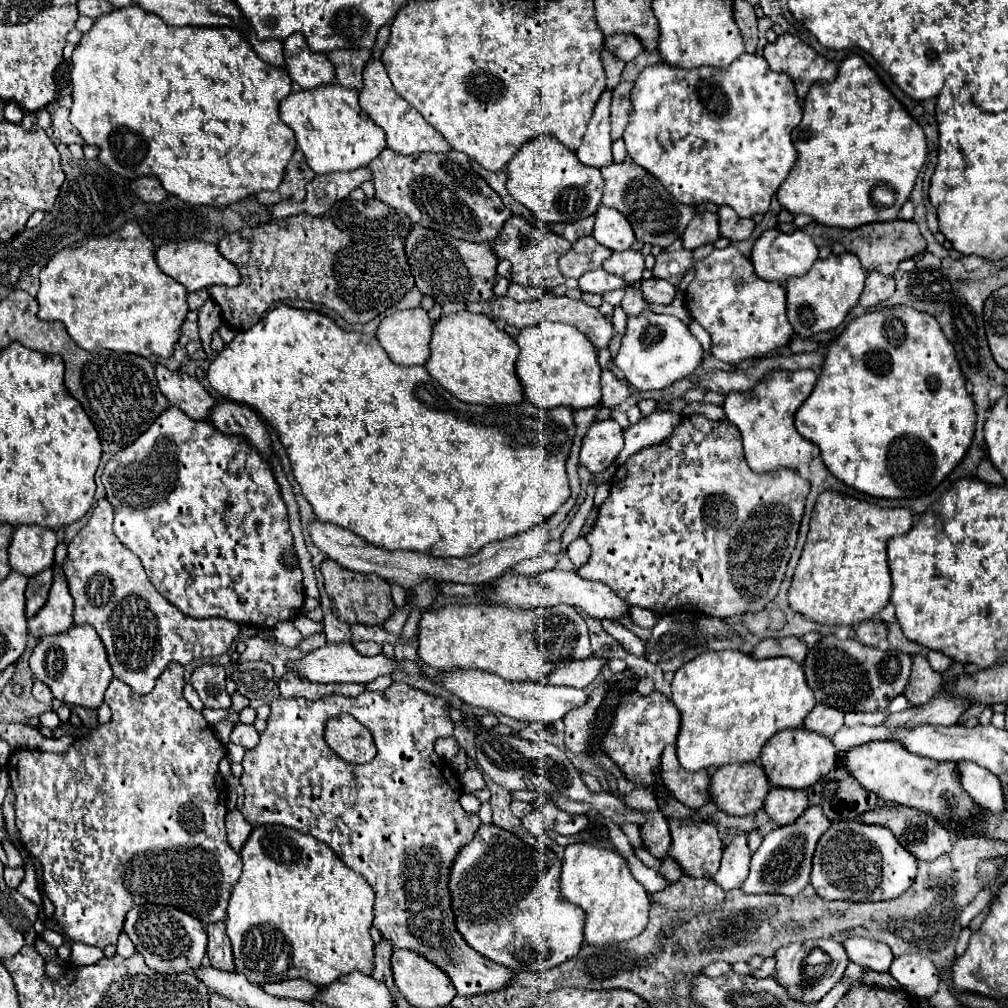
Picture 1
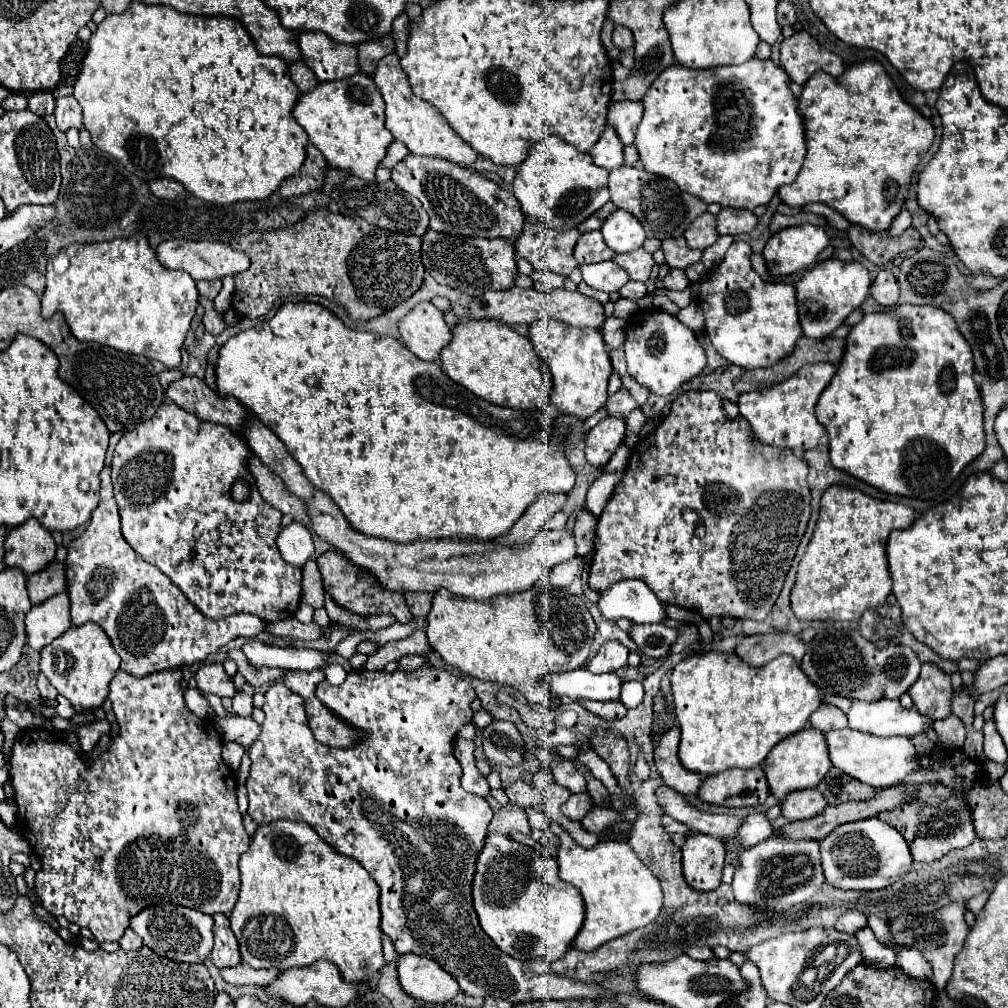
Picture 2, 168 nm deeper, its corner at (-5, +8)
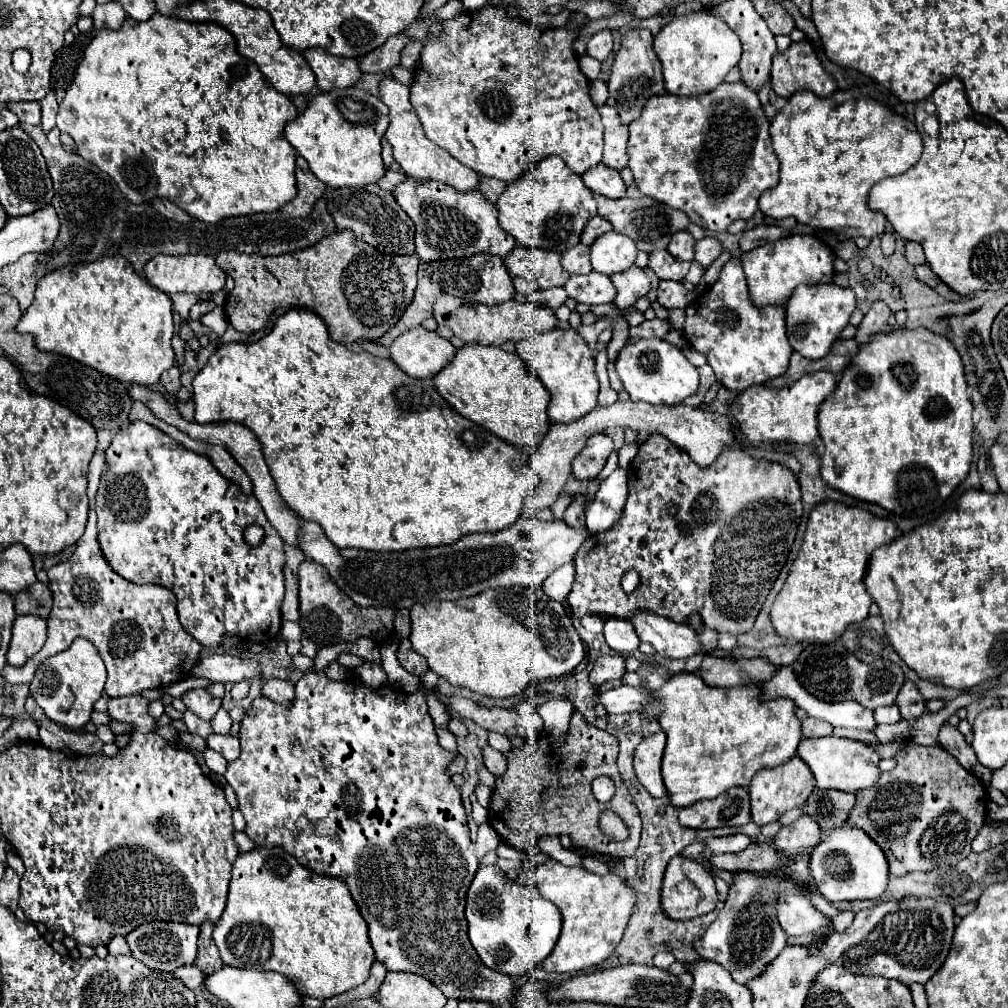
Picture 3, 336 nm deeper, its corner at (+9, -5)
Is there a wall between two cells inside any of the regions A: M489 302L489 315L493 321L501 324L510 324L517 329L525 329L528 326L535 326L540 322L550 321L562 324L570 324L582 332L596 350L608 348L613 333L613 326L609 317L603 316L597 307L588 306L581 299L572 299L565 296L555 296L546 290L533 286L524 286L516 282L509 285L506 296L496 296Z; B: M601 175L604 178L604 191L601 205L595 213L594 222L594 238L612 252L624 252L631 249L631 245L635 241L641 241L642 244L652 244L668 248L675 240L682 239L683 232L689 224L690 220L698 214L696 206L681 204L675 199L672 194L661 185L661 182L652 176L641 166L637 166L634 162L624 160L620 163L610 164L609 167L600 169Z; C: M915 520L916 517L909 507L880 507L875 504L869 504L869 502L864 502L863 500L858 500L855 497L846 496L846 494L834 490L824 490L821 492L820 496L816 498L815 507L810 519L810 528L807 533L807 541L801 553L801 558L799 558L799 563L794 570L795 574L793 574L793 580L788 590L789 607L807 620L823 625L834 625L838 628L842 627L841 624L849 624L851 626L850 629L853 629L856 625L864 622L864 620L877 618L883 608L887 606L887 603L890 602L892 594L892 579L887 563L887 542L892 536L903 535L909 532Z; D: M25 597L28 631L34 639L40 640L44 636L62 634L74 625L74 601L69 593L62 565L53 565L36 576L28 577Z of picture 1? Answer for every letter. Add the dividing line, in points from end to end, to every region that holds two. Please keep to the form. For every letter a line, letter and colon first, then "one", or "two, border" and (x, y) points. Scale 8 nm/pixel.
A: two, border (546, 291), (536, 299), (522, 301), (506, 295)
B: two, border (601, 205), (603, 204), (618, 210), (632, 227), (636, 240)
C: one
D: two, border (52, 568), (52, 583), (46, 602), (28, 618)

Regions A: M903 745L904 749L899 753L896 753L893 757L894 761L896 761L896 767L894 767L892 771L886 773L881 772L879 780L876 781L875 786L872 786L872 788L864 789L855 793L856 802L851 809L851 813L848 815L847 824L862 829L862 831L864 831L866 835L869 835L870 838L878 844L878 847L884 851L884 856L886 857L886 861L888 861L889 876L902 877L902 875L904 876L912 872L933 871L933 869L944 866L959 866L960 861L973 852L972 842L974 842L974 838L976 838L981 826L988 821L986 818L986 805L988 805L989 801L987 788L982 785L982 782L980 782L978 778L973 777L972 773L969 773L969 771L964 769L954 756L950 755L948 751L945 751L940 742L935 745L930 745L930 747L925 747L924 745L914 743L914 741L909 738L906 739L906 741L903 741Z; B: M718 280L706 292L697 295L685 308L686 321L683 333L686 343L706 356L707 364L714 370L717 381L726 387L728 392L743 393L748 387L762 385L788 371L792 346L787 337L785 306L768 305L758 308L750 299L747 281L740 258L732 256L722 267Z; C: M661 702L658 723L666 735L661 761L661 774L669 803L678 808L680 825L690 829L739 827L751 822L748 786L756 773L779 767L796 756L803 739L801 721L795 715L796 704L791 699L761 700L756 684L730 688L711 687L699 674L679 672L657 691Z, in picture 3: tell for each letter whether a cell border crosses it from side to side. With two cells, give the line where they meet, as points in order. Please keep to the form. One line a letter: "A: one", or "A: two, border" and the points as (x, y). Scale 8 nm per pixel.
A: one
B: one
C: two, border (746, 788), (744, 786), (732, 786), (711, 799), (698, 800), (678, 810)

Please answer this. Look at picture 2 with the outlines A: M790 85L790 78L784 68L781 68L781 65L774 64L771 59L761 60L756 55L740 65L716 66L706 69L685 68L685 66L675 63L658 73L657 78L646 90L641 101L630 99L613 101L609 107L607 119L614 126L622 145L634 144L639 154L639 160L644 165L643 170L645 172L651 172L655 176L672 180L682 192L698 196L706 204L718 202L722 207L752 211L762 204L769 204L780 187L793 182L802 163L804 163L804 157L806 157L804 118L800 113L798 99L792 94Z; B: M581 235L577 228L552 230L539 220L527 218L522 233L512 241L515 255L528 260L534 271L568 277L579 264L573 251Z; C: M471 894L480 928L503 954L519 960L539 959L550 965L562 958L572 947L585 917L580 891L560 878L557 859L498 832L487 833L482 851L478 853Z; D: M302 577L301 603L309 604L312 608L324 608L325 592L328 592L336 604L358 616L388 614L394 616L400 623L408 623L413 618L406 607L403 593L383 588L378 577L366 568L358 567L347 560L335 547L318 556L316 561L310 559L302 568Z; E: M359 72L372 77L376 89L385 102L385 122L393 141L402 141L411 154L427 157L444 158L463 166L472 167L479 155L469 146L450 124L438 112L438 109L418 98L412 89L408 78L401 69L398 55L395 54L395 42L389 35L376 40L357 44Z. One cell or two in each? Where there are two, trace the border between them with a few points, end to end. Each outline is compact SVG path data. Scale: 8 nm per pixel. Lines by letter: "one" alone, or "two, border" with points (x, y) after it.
A: two, border (641, 100), (643, 113), (634, 130), (633, 143)
B: one
C: one
D: two, border (315, 561), (320, 576), (325, 591)
E: two, border (394, 53), (384, 55), (377, 62), (372, 77)

